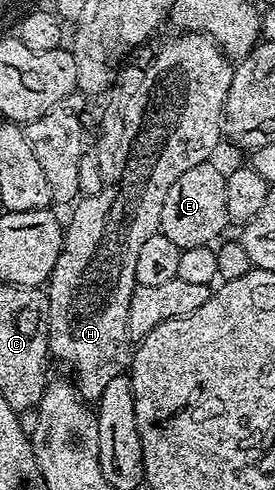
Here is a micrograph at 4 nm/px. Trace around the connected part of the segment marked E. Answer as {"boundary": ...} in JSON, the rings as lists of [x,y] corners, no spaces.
{"boundary":[[[212,163],[189,167],[165,191],[165,203],[161,207],[159,228],[166,237],[173,239],[179,249],[188,249],[198,245],[211,245],[220,236],[219,232],[229,225],[225,211],[224,170],[219,170]]]}

